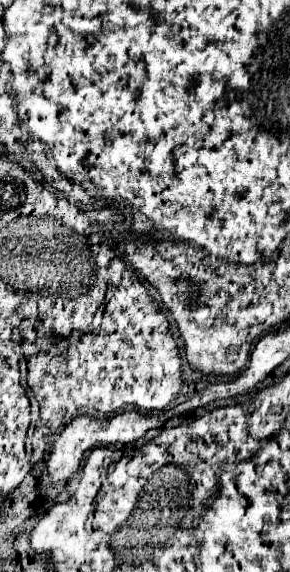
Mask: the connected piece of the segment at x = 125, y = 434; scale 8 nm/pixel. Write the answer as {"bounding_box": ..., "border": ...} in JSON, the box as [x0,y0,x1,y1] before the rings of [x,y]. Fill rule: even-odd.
{"bounding_box":[48,411,152,483],"border":[[[124,411],[120,415],[114,415],[110,419],[94,419],[94,417],[88,417],[88,415],[80,415],[76,419],[72,419],[64,431],[56,437],[54,441],[54,447],[50,451],[50,457],[48,457],[48,473],[50,473],[50,479],[52,483],[58,483],[58,481],[66,481],[72,473],[78,471],[80,467],[80,461],[82,461],[82,455],[84,451],[88,449],[94,449],[98,445],[116,445],[116,443],[134,443],[136,439],[144,437],[152,427],[152,417],[144,417],[142,413],[138,411]]]}

